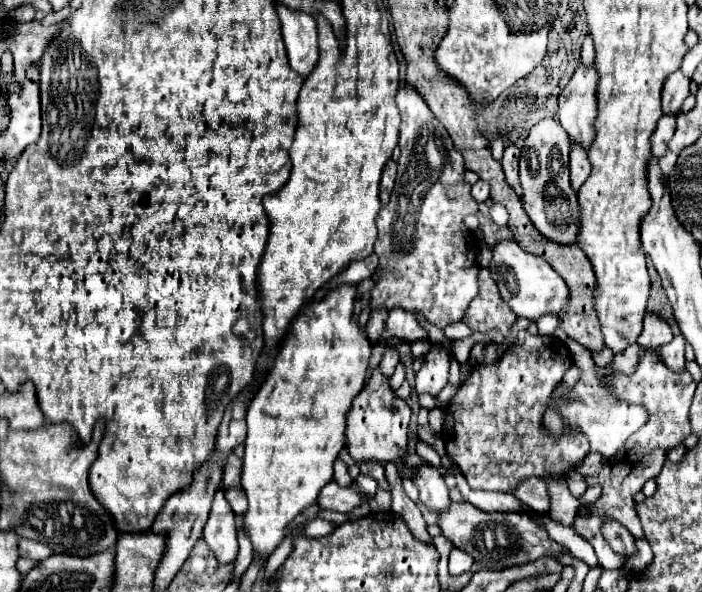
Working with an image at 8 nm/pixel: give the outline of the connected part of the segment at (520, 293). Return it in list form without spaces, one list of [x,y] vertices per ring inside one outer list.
[[[500,240],[490,250],[492,260],[488,264],[488,270],[492,274],[492,280],[498,284],[502,300],[516,316],[536,322],[544,314],[560,314],[568,302],[568,286],[556,274],[556,270],[544,262],[544,258],[522,250],[514,240]]]

